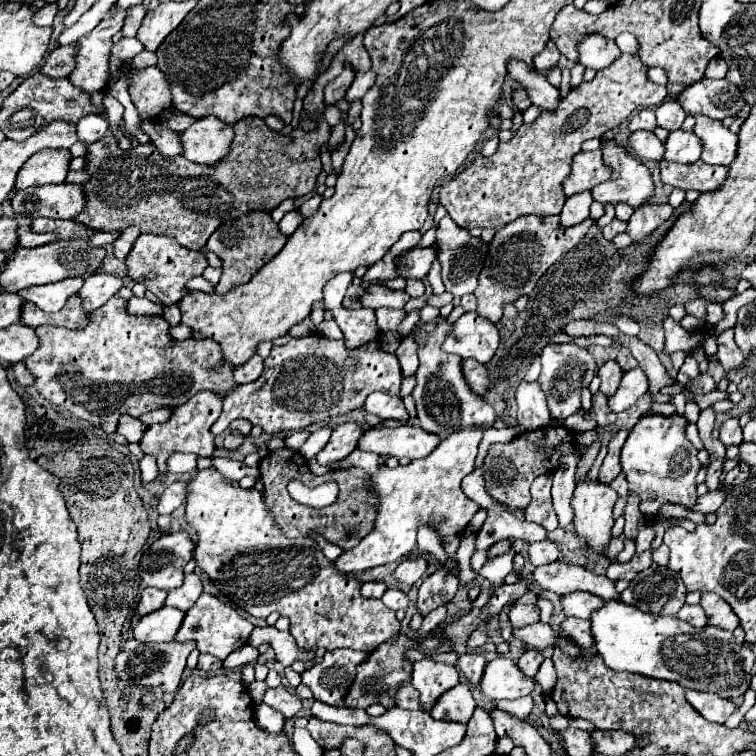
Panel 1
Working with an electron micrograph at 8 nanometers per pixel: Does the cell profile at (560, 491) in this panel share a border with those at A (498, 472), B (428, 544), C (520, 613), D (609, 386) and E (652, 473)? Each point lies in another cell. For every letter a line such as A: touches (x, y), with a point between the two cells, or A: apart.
A: touches (577, 463)
B: apart
C: apart
D: apart
E: apart

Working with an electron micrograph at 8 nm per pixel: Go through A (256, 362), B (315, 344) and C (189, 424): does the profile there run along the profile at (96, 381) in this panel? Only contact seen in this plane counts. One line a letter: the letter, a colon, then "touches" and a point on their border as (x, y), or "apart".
A: touches (234, 378)
B: touches (230, 390)
C: touches (196, 394)

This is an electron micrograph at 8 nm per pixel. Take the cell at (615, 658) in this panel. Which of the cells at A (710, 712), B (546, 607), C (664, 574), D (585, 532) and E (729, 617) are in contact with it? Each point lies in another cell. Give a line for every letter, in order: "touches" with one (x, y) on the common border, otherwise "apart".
A: touches (708, 692)
B: apart
C: touches (647, 611)
D: apart
E: touches (720, 627)

